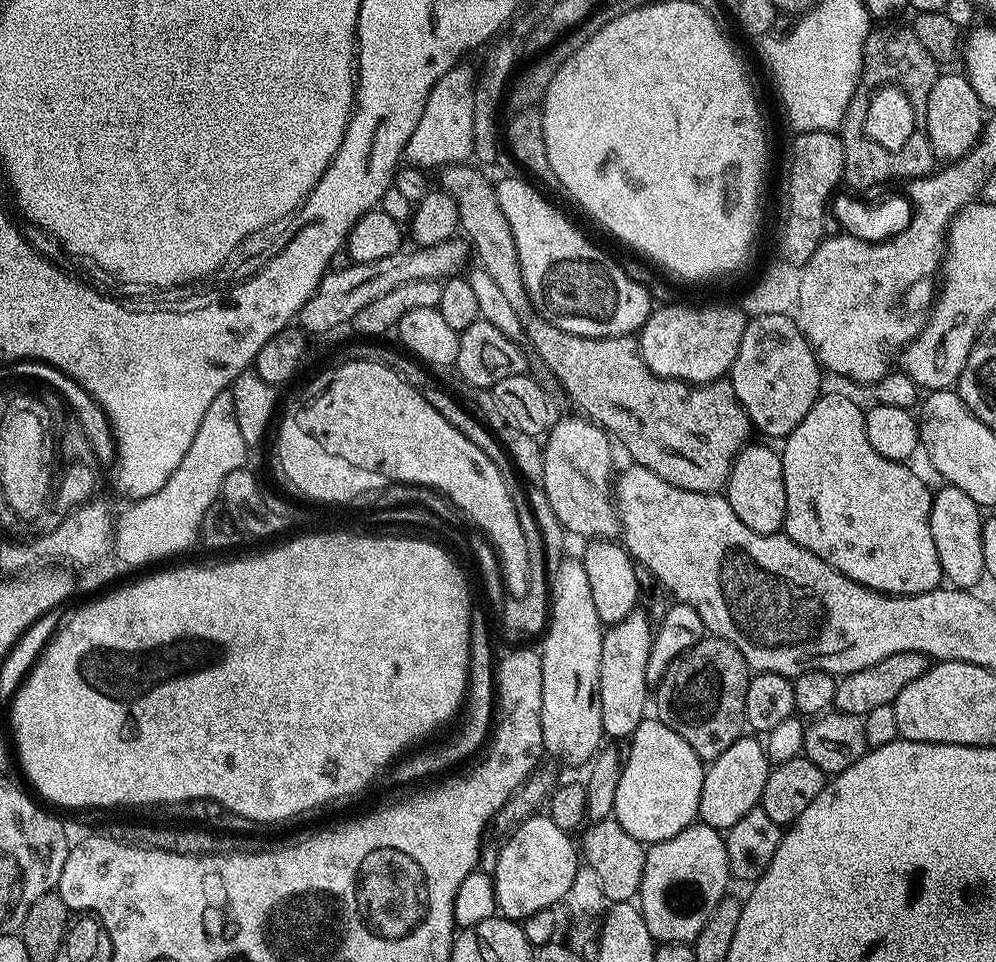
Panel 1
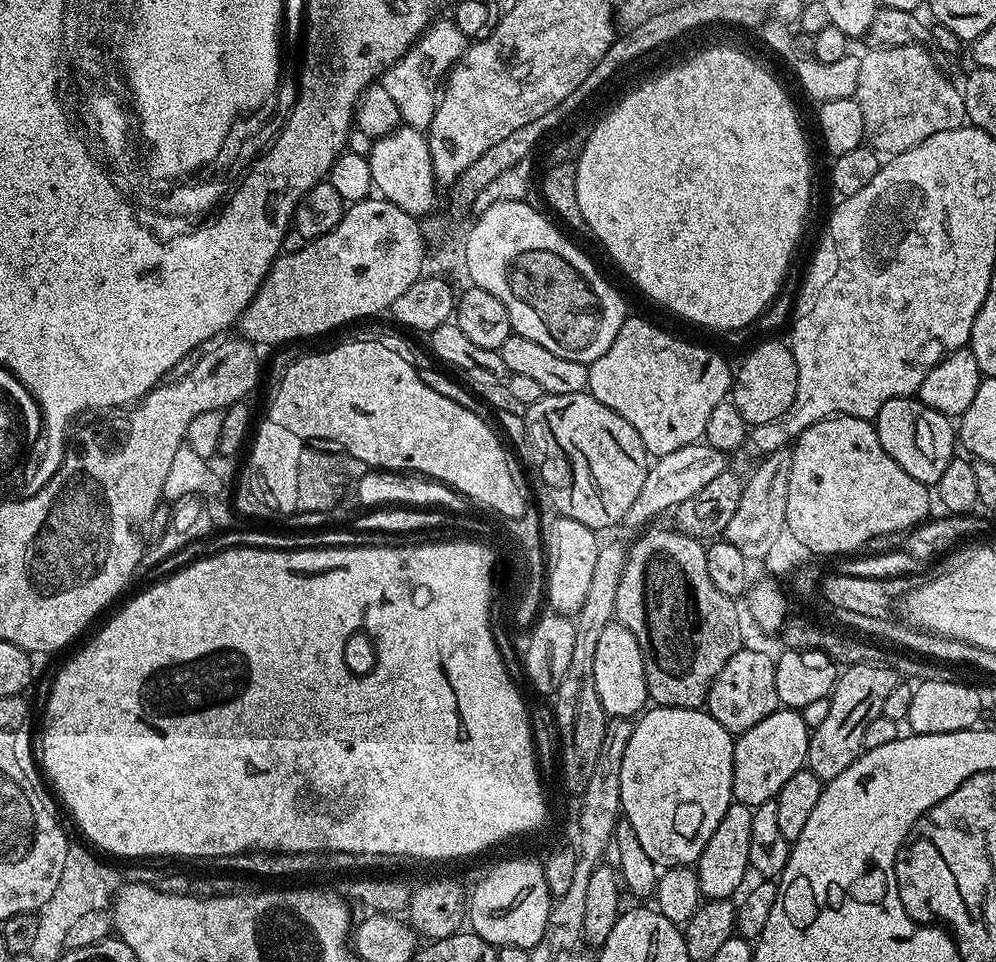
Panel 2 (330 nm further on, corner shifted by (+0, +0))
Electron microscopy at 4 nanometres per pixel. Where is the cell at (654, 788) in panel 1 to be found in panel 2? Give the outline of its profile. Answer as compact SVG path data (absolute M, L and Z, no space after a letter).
M652 706L647 709L633 723L630 742L626 742L626 754L622 754L622 774L620 775L620 807L622 816L630 820L630 826L634 826L634 831L638 834L638 842L642 844L642 849L657 866L664 868L678 868L681 866L695 865L699 860L706 842L710 842L710 834L718 830L722 818L728 813L728 808L734 802L732 799L732 783L734 782L734 736L726 731L707 710L698 708L661 708Z

